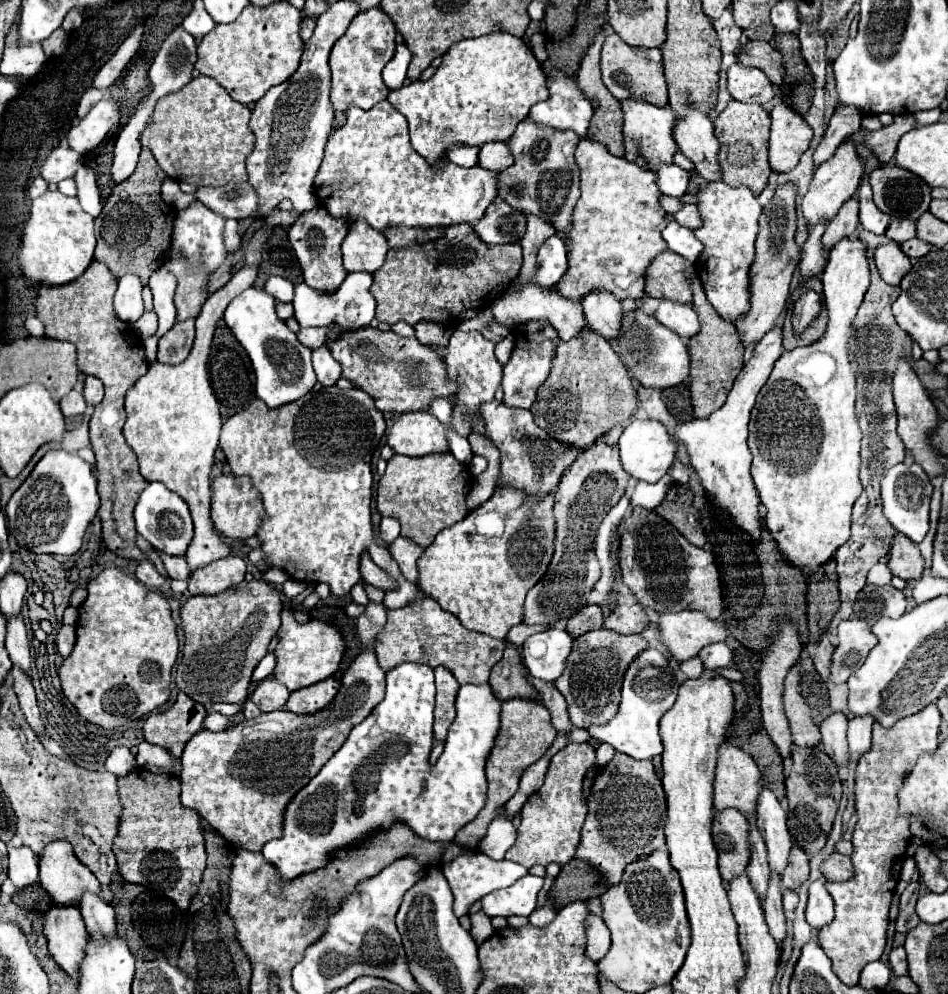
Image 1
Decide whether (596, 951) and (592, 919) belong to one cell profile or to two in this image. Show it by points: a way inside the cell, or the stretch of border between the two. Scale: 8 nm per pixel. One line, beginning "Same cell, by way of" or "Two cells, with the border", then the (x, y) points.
Same cell, by way of (598, 935)

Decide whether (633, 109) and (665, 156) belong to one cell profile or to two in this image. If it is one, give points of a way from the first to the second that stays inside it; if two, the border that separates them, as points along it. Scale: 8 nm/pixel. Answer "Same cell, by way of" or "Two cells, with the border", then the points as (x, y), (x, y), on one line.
Same cell, by way of (658, 128)

